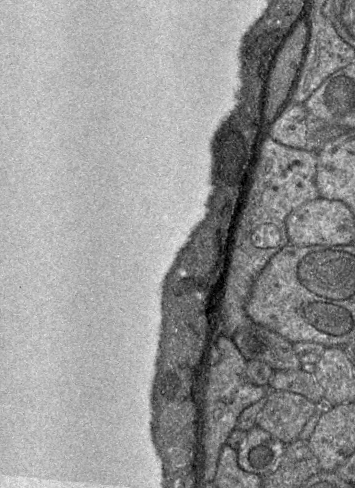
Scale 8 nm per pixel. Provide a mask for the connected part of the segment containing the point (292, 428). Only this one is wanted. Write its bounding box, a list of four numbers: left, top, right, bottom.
[256,390,318,445]

